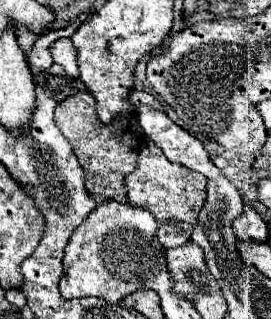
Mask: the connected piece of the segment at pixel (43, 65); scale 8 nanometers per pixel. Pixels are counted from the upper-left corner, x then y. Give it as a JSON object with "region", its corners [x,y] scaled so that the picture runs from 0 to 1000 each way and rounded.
{"region":[[[292,60],[277,66],[277,72],[262,72],[255,85],[240,85],[240,91],[210,91],[210,97],[173,97],[166,110],[151,110],[137,129],[129,129],[129,141],[122,141],[122,154],[114,154],[114,223],[137,235],[144,223],[159,223],[159,216],[173,216],[173,210],[188,210],[196,204],[196,185],[188,185],[188,172],[181,172],[181,141],[196,135],[196,129],[210,129],[210,122],[225,122],[225,116],[262,116],[269,103],[277,103],[277,91],[292,85]]]}

